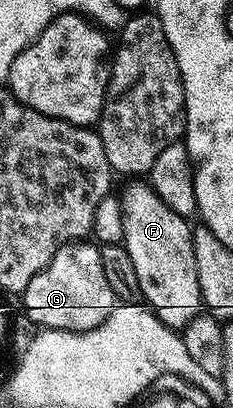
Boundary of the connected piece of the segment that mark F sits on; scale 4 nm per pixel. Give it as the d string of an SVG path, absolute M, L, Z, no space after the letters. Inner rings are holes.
M139 183L128 184L131 186L121 193L125 219L122 246L127 249L137 271L142 300L159 316L161 323L182 331L200 315L203 300L197 283L197 259L193 255L193 225L168 208L150 184L135 184Z

